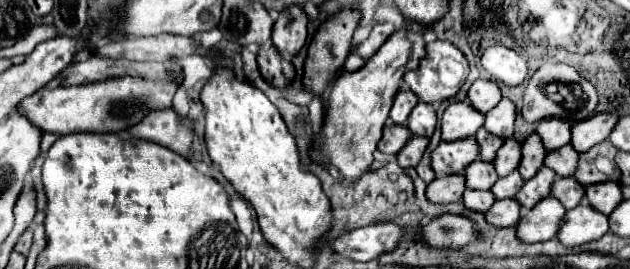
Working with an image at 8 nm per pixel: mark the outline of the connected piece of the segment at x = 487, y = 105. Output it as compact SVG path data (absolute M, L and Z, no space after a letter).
M475 80L467 92L469 100L471 100L471 106L475 110L479 110L481 114L487 114L491 108L497 106L497 102L503 98L501 96L501 90L497 86L497 82L493 80Z

